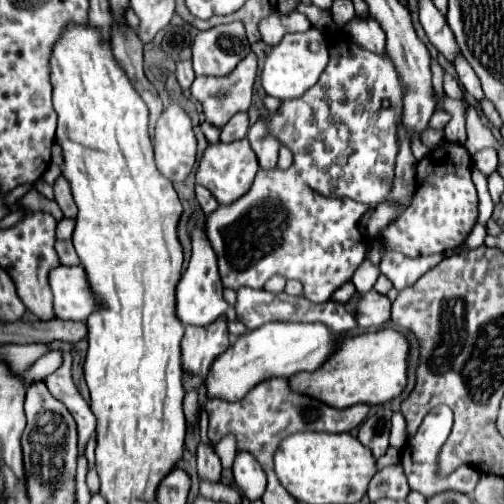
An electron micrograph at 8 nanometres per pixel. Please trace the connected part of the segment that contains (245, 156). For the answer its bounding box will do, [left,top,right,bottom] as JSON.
[197,138,259,204]

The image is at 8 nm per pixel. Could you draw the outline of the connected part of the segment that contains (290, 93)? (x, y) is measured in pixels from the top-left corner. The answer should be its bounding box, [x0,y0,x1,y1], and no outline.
[261,28,329,100]

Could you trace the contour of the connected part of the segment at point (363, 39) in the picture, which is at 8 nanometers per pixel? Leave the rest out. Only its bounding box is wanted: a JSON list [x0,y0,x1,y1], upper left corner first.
[345,18,386,54]

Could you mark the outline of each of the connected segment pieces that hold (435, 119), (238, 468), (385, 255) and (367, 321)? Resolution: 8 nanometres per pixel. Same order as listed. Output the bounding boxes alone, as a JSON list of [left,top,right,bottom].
[[429,110,451,130],[233,452,267,500],[381,252,443,290],[359,290,391,328]]

